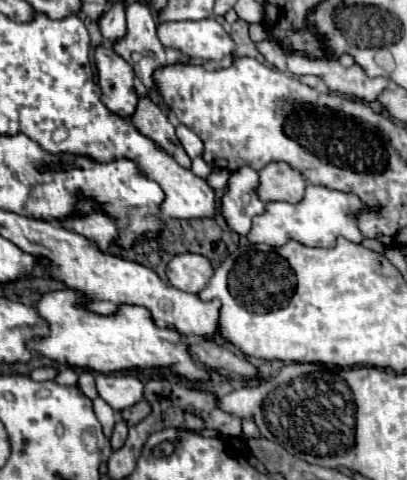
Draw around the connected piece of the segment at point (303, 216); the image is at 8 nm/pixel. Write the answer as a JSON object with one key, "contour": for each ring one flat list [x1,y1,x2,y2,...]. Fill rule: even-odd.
{"contour":[[309,184,305,188,305,196,299,204,287,204,287,202,269,202,265,206,265,214,257,216,253,220,253,228,247,236,253,244,269,244,273,248,281,248,289,240,295,240,309,248,333,248,337,236,343,236,355,244,363,240,363,234,357,228,355,212,363,208,361,200,357,196,335,192,329,188,323,188,319,184]]}

